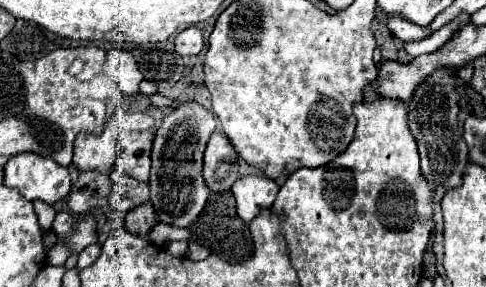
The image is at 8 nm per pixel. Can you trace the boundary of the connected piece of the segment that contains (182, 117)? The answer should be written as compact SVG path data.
M193 101L181 103L163 119L151 151L153 167L149 179L151 203L155 207L157 221L171 227L191 227L197 221L209 197L209 189L203 179L203 153L215 125L215 115Z

